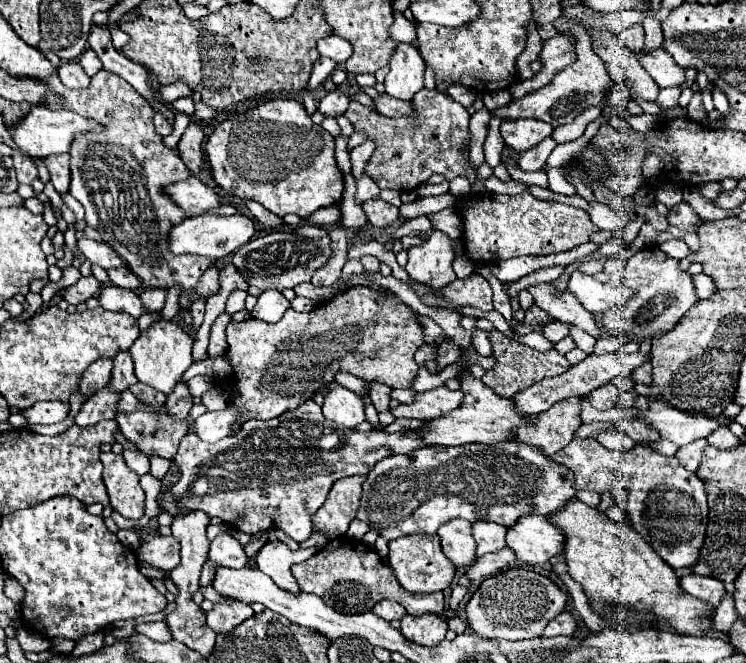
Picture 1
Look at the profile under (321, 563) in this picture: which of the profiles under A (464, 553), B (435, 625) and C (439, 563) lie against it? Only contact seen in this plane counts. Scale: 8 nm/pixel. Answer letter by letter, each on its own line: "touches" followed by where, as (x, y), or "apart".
A: apart
B: touches (422, 614)
C: touches (407, 589)

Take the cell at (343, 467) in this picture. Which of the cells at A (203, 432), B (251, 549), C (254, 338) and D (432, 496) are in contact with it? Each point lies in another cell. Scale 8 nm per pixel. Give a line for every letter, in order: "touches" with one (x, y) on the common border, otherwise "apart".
A: touches (207, 441)
B: touches (259, 531)
C: touches (271, 417)
D: touches (394, 453)

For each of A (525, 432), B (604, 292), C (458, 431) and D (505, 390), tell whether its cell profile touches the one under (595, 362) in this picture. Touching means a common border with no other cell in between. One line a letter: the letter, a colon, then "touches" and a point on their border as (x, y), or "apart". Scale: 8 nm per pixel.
A: touches (557, 402)
B: apart
C: touches (517, 410)
D: touches (539, 381)

